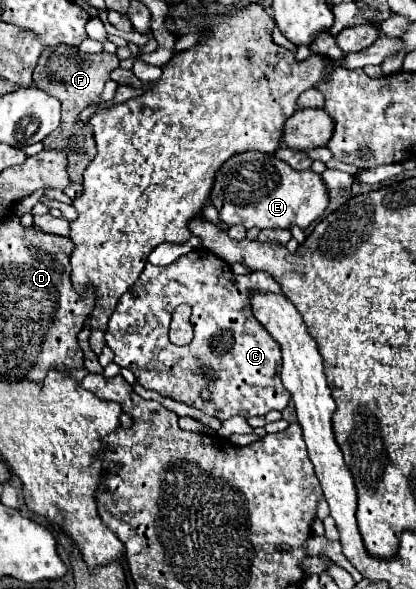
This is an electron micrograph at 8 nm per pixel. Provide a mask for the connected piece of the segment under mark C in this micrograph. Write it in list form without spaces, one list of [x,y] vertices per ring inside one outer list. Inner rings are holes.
[[[196,248],[168,266],[146,264],[138,284],[122,296],[116,312],[110,316],[106,330],[106,344],[114,352],[114,362],[122,368],[130,368],[140,386],[154,390],[162,396],[168,396],[176,402],[184,402],[192,408],[202,410],[204,414],[216,416],[218,420],[228,420],[232,416],[264,416],[272,410],[284,410],[288,406],[290,394],[286,392],[280,380],[282,352],[278,342],[270,332],[256,320],[250,300],[252,292],[272,292],[280,294],[280,286],[266,272],[250,272],[236,276],[230,272],[230,264],[218,258],[206,248]],[[188,304],[192,308],[190,324],[194,328],[194,338],[188,346],[174,346],[168,340],[168,326],[176,306]],[[202,390],[210,392],[210,400],[202,400]]]

